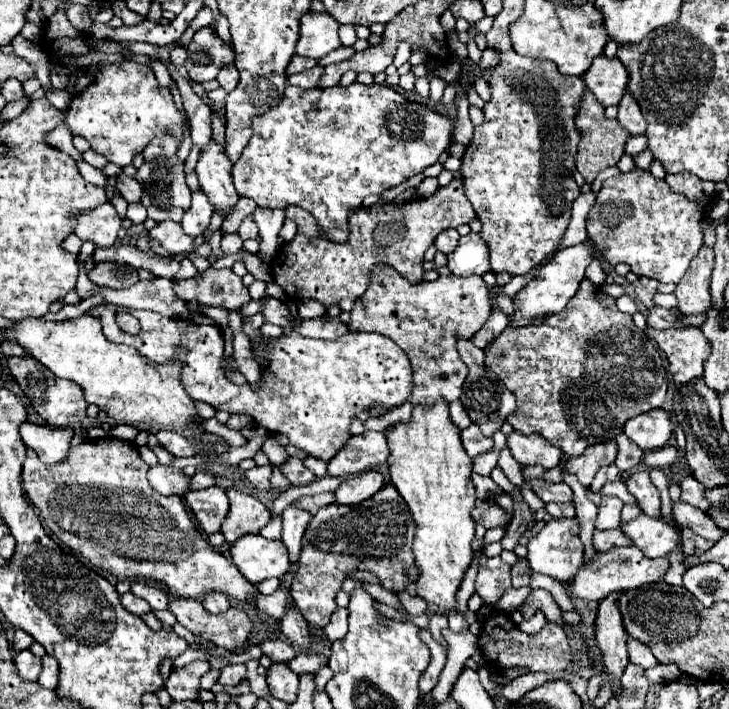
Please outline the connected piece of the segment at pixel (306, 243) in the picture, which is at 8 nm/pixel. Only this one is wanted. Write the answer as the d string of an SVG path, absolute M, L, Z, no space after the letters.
M452 179L450 185L446 187L438 187L438 191L430 197L422 197L422 199L414 199L414 201L408 201L408 203L402 203L402 205L374 205L374 207L368 207L368 209L358 209L350 215L350 237L346 243L334 243L330 239L326 239L318 227L316 227L316 221L314 217L300 209L300 207L286 207L286 219L294 221L298 231L296 231L296 237L284 245L276 257L272 259L270 263L270 269L272 269L272 275L274 275L274 281L286 291L286 295L290 299L316 299L320 301L324 307L330 307L330 305L338 305L342 299L350 299L350 301L356 301L368 287L368 275L370 275L370 269L372 265L376 265L376 261L382 261L382 263L388 263L392 265L402 277L406 277L410 283L422 283L422 275L424 275L424 253L426 249L434 243L436 235L442 233L444 229L452 229L452 227L460 227L460 225L468 225L472 219L476 219L476 213L470 205L470 201L464 197L464 185L460 179Z

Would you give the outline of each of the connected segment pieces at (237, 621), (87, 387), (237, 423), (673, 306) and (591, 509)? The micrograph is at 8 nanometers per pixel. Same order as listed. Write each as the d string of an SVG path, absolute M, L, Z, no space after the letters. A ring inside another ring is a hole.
M180 599L170 601L168 609L176 615L178 623L190 629L194 635L202 635L204 639L224 647L228 651L240 651L248 643L248 635L252 631L252 619L242 609L230 609L220 615L208 613L200 601L196 599Z
M90 311L76 319L44 321L26 317L2 331L4 339L18 343L36 361L46 365L54 375L78 383L88 403L94 403L108 417L126 423L158 423L174 431L190 427L198 415L194 401L180 385L180 365L158 365L142 357L138 349L106 341L98 317Z
M231 415L226 423L226 426L230 429L240 431L242 428L252 423L251 417L248 415Z
M660 291L654 295L654 305L660 305L660 307L664 307L664 309L670 309L670 311L674 311L680 319L682 319L682 313L680 313L680 309L678 309L678 301L676 301L676 297L674 295L662 295Z
M564 475L564 483L570 485L572 491L574 491L574 507L576 507L576 519L580 523L580 539L582 539L582 543L586 547L584 557L586 557L586 561L592 561L598 555L598 551L592 545L598 507L586 497L586 489L576 481L576 477Z

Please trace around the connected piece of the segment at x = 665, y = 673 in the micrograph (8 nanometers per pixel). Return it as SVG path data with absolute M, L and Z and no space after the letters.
M656 665L652 669L644 671L644 677L650 683L670 683L680 675L680 669L676 665Z

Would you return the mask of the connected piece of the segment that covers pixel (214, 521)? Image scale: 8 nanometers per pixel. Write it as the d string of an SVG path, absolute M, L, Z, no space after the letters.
M208 487L200 491L188 491L186 503L194 511L198 525L206 533L218 533L220 525L228 513L228 497L220 487Z

